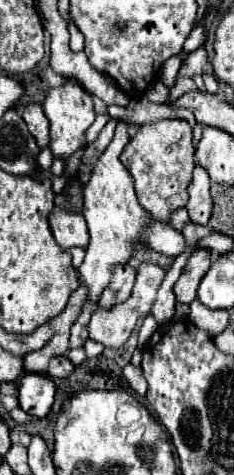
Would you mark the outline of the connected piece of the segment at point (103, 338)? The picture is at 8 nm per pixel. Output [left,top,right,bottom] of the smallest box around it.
[89,263,167,347]

